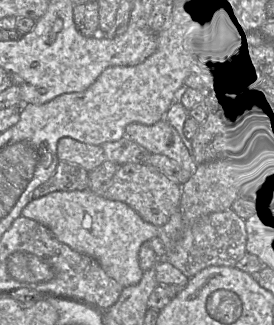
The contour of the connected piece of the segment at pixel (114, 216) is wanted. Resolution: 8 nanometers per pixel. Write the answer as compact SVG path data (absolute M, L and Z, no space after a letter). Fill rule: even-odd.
M89 189L56 191L32 199L21 214L48 228L61 243L95 259L122 287L135 285L141 280L144 271L139 265L139 249L144 242L159 235L159 227L144 221L126 203L109 200Z

